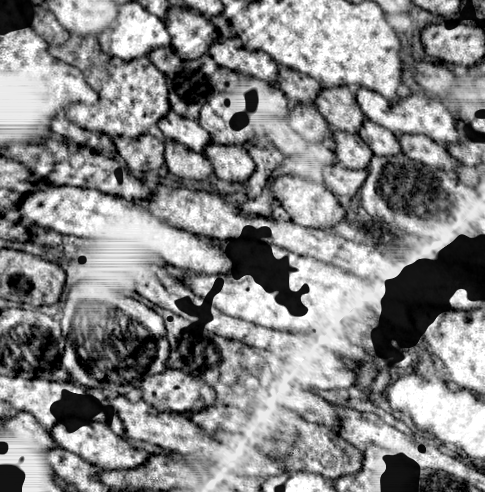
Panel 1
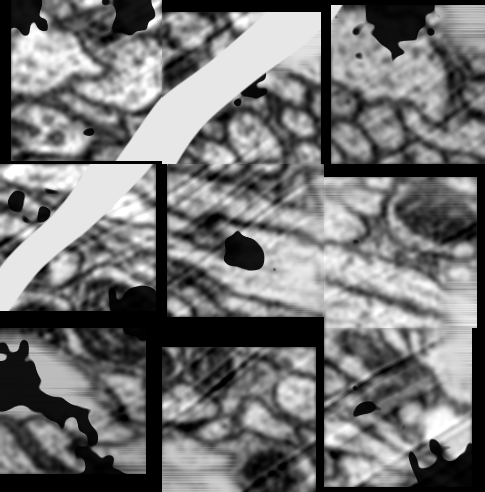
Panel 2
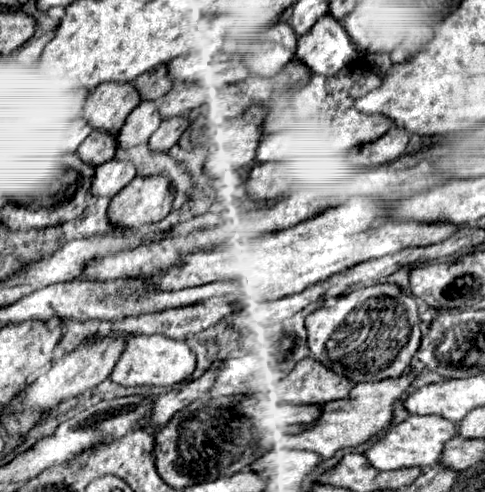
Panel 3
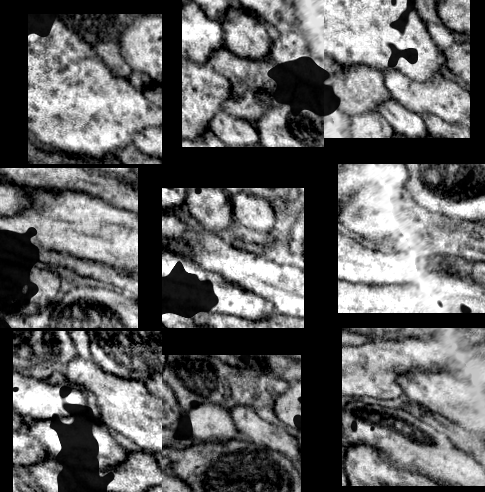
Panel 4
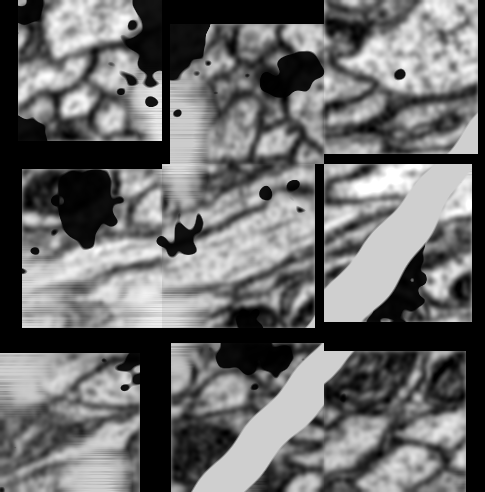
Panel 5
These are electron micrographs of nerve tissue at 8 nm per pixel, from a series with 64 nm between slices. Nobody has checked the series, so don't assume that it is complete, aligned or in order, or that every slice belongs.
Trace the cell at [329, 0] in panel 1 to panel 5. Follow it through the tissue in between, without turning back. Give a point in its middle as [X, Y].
[118, 1]

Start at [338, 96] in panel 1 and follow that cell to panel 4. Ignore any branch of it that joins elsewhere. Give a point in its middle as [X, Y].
[361, 90]

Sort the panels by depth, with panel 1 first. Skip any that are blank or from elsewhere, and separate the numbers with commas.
1, 2, 5, 3, 4

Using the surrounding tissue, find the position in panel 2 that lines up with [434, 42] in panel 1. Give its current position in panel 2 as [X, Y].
[468, 51]

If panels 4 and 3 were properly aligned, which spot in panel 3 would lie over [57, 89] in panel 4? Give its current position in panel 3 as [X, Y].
[462, 77]

